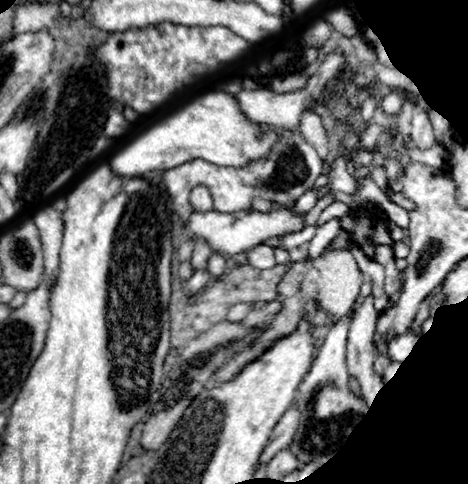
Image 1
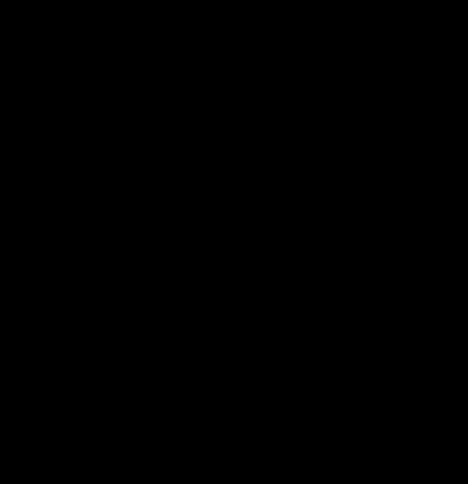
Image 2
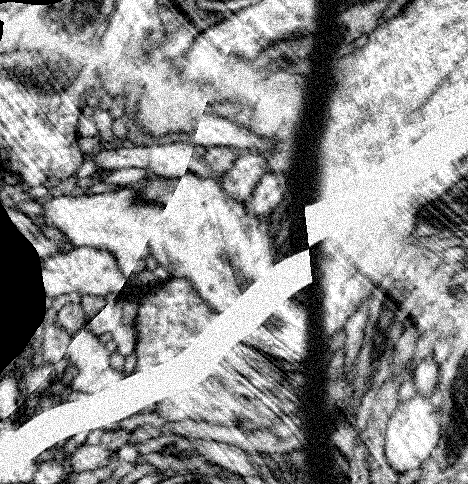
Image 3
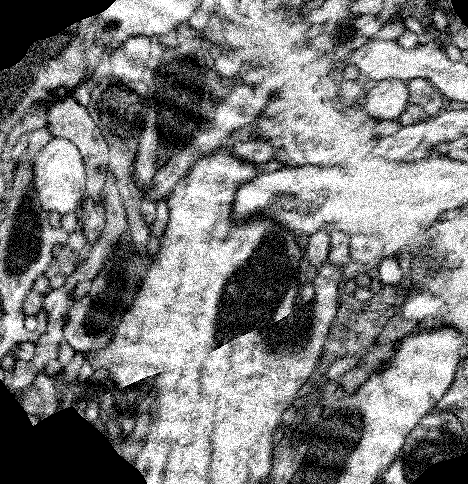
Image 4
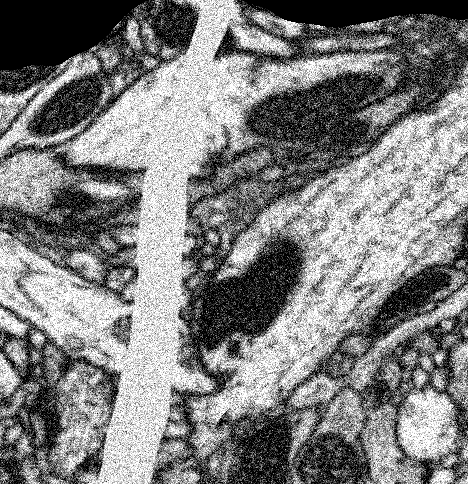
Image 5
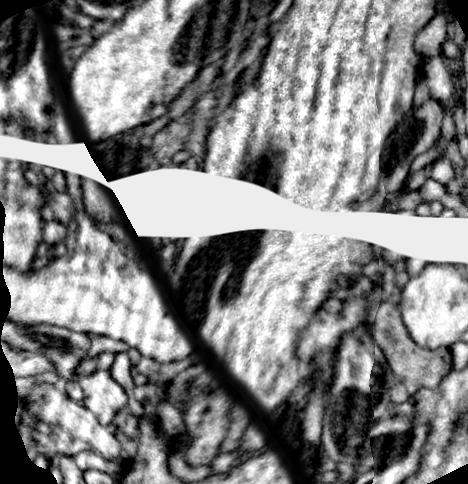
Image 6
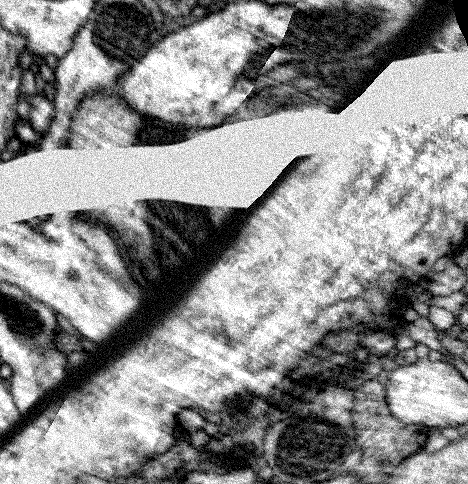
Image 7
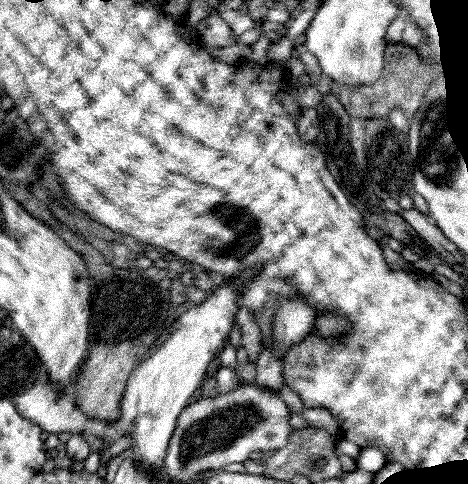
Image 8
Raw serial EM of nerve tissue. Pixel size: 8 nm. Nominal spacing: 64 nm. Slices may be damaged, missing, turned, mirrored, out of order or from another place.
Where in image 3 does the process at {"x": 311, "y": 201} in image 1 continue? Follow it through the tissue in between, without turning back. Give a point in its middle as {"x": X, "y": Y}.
{"x": 133, "y": 176}

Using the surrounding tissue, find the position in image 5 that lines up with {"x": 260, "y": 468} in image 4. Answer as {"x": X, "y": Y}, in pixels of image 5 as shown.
{"x": 399, "y": 131}

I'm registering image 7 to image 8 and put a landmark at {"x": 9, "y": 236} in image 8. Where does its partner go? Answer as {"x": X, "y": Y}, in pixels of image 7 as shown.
{"x": 235, "y": 75}

